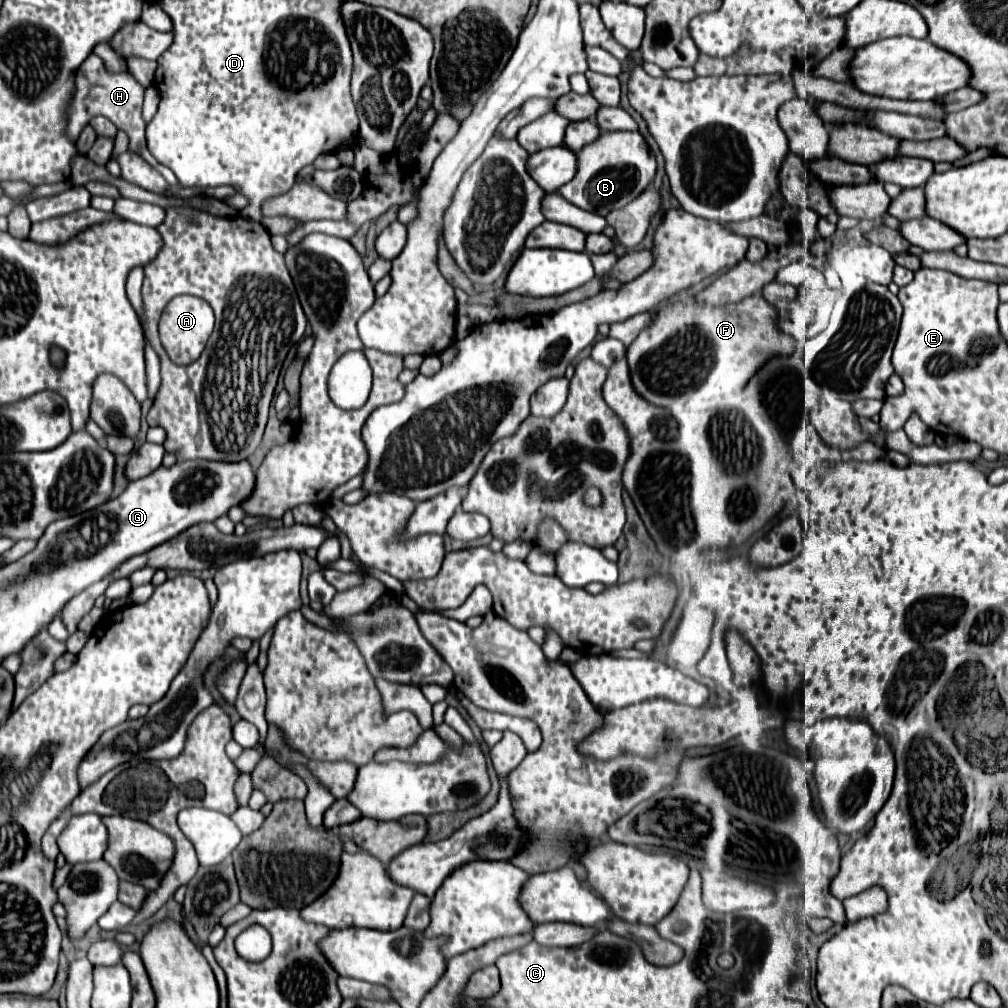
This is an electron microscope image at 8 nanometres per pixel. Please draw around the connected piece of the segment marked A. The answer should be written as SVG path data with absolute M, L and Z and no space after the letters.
M177 296L177 298L173 298L167 304L165 316L161 316L161 322L159 322L161 342L163 342L163 348L167 350L169 358L175 364L195 362L195 358L199 358L199 354L203 352L203 346L207 344L207 338L211 336L213 324L215 324L213 310L201 298L195 298L195 296Z

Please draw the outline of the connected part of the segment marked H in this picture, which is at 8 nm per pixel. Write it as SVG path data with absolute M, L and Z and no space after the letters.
M91 54L79 66L77 76L75 76L75 92L73 92L73 98L71 98L69 108L67 108L65 136L75 144L79 140L79 134L83 132L83 128L89 124L89 120L93 116L101 114L101 116L109 118L117 128L121 128L121 130L125 130L129 134L129 148L133 152L141 154L153 168L157 168L169 184L177 184L175 174L167 166L159 164L147 148L145 137L146 123L143 120L143 114L141 114L141 108L143 108L143 90L145 88L139 86L137 80L129 72L125 72L125 74L109 74L103 68L103 60L97 54Z

